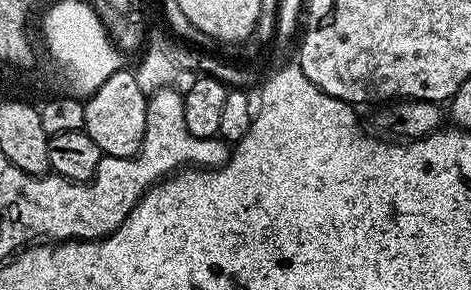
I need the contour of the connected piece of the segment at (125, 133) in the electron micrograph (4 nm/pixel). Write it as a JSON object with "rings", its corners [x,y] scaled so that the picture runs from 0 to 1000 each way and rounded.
{"rings":[[[263,231],[234,259],[202,324],[180,348],[176,445],[231,541],[285,541],[295,524],[308,466],[314,324],[299,314],[285,248]]]}

